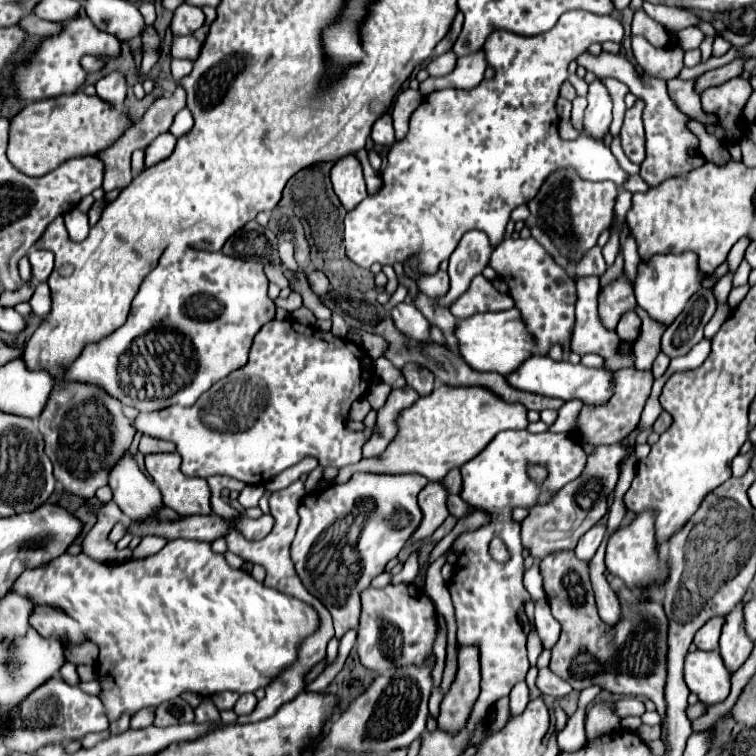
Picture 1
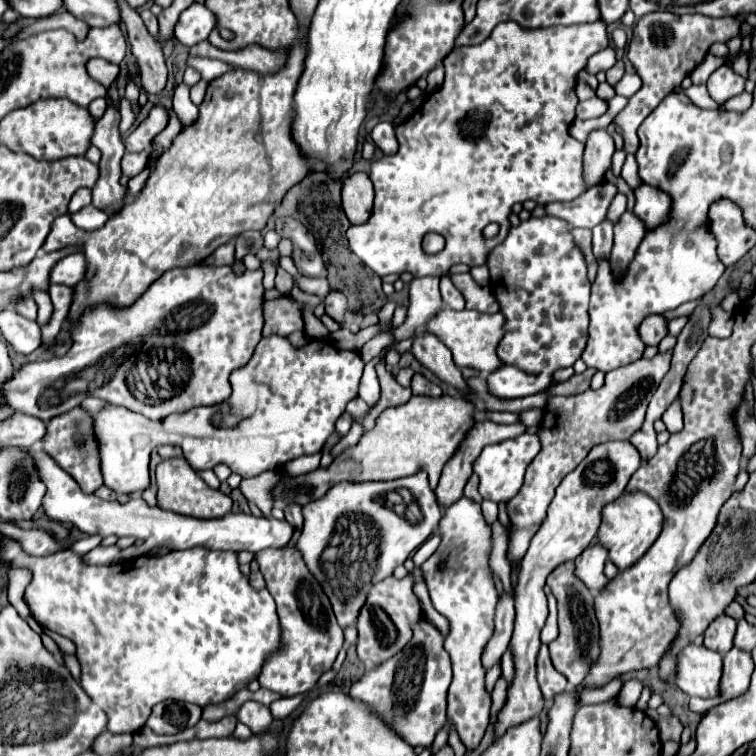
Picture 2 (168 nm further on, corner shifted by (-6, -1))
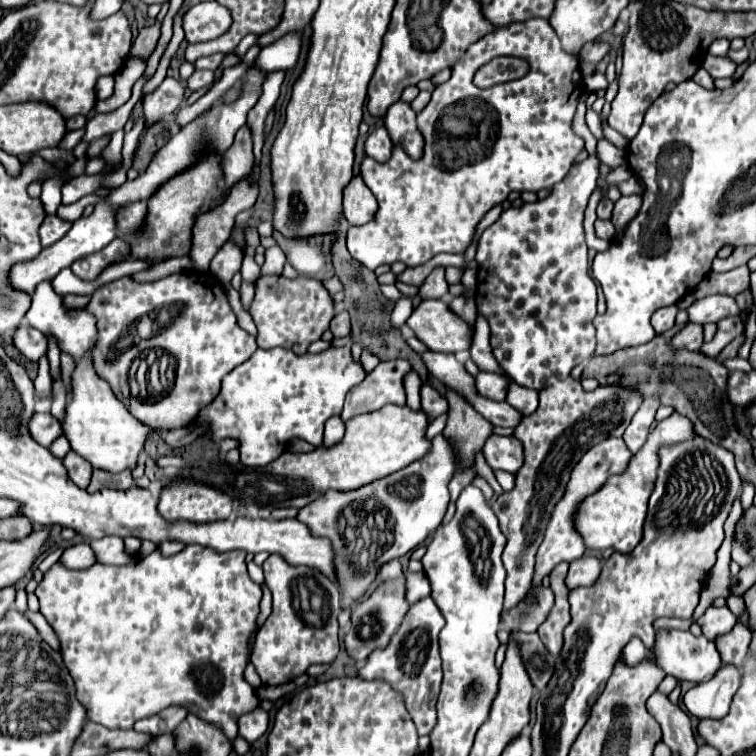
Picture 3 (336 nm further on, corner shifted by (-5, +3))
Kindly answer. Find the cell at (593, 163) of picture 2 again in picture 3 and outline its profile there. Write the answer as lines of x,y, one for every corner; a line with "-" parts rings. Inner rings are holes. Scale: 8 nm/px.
595,155
587,157
585,161
573,165
567,173
567,177
555,185
551,189
551,195
543,201
535,201
535,203
525,203
521,207
511,207
507,211
501,213
501,217
489,227
485,229
485,233
481,235
479,239
479,245
477,245
477,263
479,263
479,269
477,269
477,295
475,295
475,303
477,303
477,311
489,321
489,329
491,329
491,349
493,349
493,355
497,359
497,363
503,367
503,371
517,383
517,385
523,385
527,389
535,389
535,391
541,391
547,387
547,381
549,379
567,379
571,369
575,365
581,365
581,363
587,363
593,353
595,353
595,347
597,347
597,339
595,339
595,327
593,327
593,317
597,315
597,287
593,283
590,274
590,264
588,261
588,246
585,243
585,231
583,231
583,213
587,209
587,203
589,203
589,197
591,193
595,191
597,187
597,177
599,177
599,159

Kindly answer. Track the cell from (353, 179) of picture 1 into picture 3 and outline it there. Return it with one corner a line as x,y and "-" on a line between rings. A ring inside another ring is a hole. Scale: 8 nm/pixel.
359,175
353,177
343,191
343,213
349,225
369,223
375,217
377,209
377,199
369,191
369,187
363,183

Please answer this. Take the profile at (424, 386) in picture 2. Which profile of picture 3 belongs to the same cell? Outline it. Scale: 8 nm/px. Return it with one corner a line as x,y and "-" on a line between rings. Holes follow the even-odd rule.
427,385
421,387
421,405
423,405
423,413
427,415
429,423
447,411
445,397
439,395
433,387
427,387

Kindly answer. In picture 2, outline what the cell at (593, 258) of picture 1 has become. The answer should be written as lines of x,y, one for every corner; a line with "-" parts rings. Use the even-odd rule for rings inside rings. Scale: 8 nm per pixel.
604,221
604,225
592,229
592,253
600,261
608,259
610,251
612,251
612,223

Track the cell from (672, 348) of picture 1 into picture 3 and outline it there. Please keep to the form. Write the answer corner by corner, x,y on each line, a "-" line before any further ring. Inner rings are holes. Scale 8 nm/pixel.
651,399
643,401
639,411
635,413
631,425
625,429
623,439
625,439
631,453
637,453
637,449
641,449
645,445
647,435
649,435
649,427
655,421
657,407
659,407
659,401
651,401

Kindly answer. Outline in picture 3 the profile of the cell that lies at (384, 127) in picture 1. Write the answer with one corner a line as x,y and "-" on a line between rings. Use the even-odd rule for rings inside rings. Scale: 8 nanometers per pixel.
379,127
365,141
365,153
367,153
367,157
371,157
371,159
375,159
379,163
385,163
391,157
391,149
393,149
391,137
385,131
387,131
385,127

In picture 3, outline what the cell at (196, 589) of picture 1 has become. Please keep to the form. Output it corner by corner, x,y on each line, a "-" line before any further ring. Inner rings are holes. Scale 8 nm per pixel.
187,545
187,549
183,549
181,553
171,555
171,557
165,557
159,549
155,549
153,553
145,555
137,563
123,565
123,567
95,563
89,569
73,571
73,569
63,567
61,563
55,563
43,575
43,581
35,589
39,603
41,603
41,613
47,619
47,623
53,627
55,635
59,637
63,663
65,663
67,671
69,671
69,675
73,677
73,683
75,683
75,697
85,707
89,721
101,723
103,727
109,727
109,729
133,729
133,723
137,719
151,717
151,715
163,711
171,705
179,705
179,707
185,707
187,713
193,713
199,719
219,727
229,741
233,741
237,737
237,719
243,713
249,713
251,709
255,709
255,705
259,705
255,689
249,683
245,683
245,677
243,677
243,671
245,671
245,665
247,665
247,659
249,659
247,639
249,639
251,631
255,629
255,617
259,613
259,601
261,601
261,587
255,585
251,581
249,573
247,573
245,555
247,553
239,551
239,549
217,553
215,549
209,549
209,547
203,547
203,545
-
207,669
213,669
217,673
217,679
207,681

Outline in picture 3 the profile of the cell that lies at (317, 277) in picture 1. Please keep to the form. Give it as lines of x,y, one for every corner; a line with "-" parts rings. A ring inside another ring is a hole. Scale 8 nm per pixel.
341,311
341,313
335,315
335,319
331,321
331,333
337,339
349,335
349,315
347,315
347,311

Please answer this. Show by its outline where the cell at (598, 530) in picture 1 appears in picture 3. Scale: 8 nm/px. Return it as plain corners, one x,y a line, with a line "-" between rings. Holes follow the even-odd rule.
583,555
579,561
573,561
569,565
569,573
565,579
567,589
577,589
577,587
591,587
597,577
599,577
599,569
601,569
601,561
593,555

